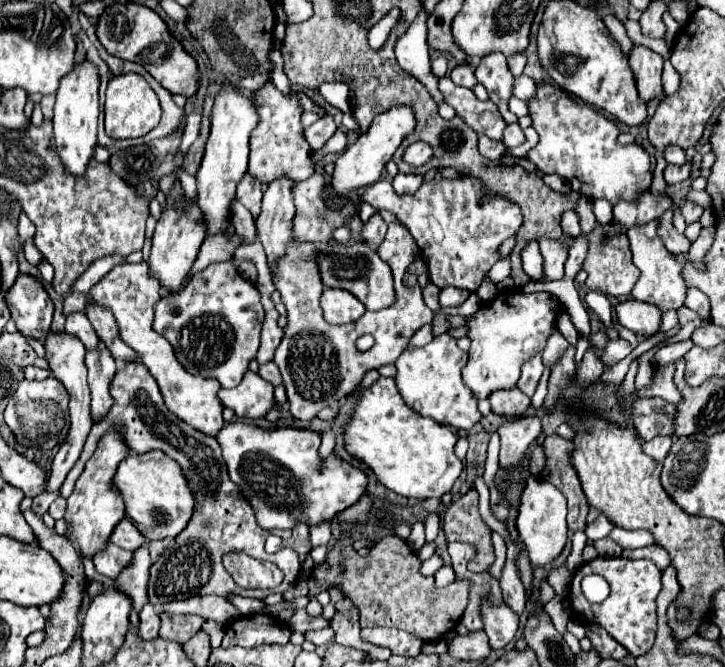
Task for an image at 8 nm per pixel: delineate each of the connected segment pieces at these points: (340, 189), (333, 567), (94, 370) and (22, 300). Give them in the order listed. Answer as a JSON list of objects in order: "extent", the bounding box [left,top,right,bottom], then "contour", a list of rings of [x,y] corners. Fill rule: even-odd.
[{"extent":[330,106,416,196],"contour":[[[396,106],[396,108],[390,108],[388,112],[378,114],[374,122],[370,124],[370,128],[364,134],[360,134],[358,140],[352,146],[348,146],[336,160],[336,168],[330,182],[330,192],[346,196],[352,190],[372,186],[380,178],[386,162],[392,158],[392,154],[402,144],[402,140],[410,132],[414,132],[414,126],[416,126],[416,116],[410,106]]]},{"extent":[314,538,470,640],"contour":[[[348,538],[334,542],[330,552],[330,562],[326,560],[320,568],[314,570],[314,580],[322,586],[336,586],[348,596],[354,606],[360,610],[360,626],[394,626],[406,630],[420,640],[440,640],[450,632],[468,603],[470,583],[467,580],[455,580],[446,588],[436,588],[433,576],[420,576],[420,560],[402,538],[386,538],[378,542],[378,548],[372,548],[366,556],[360,556]]]},{"extent":[86,344,118,424],"contour":[[[102,344],[102,352],[86,352],[86,368],[88,368],[88,384],[92,392],[90,416],[92,422],[98,424],[110,412],[108,408],[114,404],[114,398],[110,394],[110,384],[118,368],[110,352],[106,352],[104,344]]]},{"extent":[6,274,54,338],"contour":[[[20,274],[10,288],[10,294],[6,294],[6,304],[12,312],[12,320],[24,336],[44,338],[50,332],[54,306],[42,282],[34,276]]]}]

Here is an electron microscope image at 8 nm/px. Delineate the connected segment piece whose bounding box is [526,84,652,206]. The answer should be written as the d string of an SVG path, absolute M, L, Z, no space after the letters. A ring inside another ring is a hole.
M544 84L538 86L536 100L530 104L532 126L540 134L540 142L526 154L526 160L536 164L544 174L558 174L576 190L594 200L606 198L612 206L620 200L638 204L640 196L650 190L652 170L646 150L636 144L618 146L618 126L604 114L598 114L586 106L574 104L560 90Z

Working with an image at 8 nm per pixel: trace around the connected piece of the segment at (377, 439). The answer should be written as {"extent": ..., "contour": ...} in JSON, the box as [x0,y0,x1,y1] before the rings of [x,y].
{"extent":[344,378,462,498],"contour":[[[382,378],[362,392],[352,422],[344,432],[344,444],[350,454],[374,470],[378,480],[406,498],[440,498],[452,490],[462,474],[462,460],[454,454],[456,434],[430,418],[416,414],[402,402],[396,380]]]}

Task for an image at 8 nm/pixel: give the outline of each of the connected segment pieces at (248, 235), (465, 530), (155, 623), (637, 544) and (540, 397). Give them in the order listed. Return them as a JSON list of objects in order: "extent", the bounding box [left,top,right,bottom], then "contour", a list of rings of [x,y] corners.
[{"extent":[234,200,256,244],"contour":[[[234,200],[234,224],[236,224],[236,232],[238,236],[242,236],[242,244],[254,244],[256,242],[256,222],[250,216],[250,212],[246,212],[246,208],[242,208],[242,204],[238,204]]]},{"extent":[444,488,494,572],"contour":[[[472,488],[454,500],[444,516],[444,528],[450,528],[450,540],[466,542],[476,548],[474,560],[468,564],[472,572],[486,572],[494,562],[490,530],[478,512],[478,492]]]},{"extent":[138,604,160,640],"contour":[[[144,604],[142,612],[140,612],[138,636],[142,640],[154,640],[154,638],[158,638],[158,630],[160,630],[160,616],[156,614],[152,604]]]},{"extent":[608,528,654,548],"contour":[[[614,528],[608,536],[610,536],[616,544],[620,544],[622,548],[642,548],[642,546],[654,544],[652,534],[646,532],[646,530],[624,530],[624,528]]]},{"extent":[531,367,550,408],"contour":[[[544,367],[543,375],[539,381],[539,384],[537,386],[537,389],[531,398],[532,404],[536,408],[540,408],[544,402],[544,399],[546,397],[546,394],[548,392],[548,379],[550,376],[550,370],[548,368]]]}]

